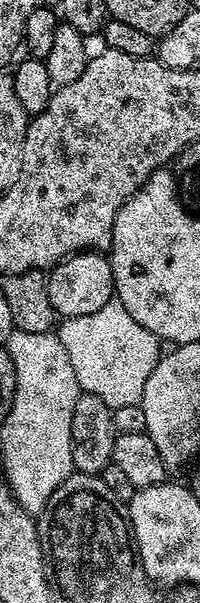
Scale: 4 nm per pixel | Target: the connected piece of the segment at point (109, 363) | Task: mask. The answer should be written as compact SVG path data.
M110 300L90 315L63 318L58 325L58 336L62 347L66 347L66 355L70 355L70 363L74 366L74 379L78 379L83 392L98 395L98 399L102 399L102 403L106 403L113 410L126 407L127 404L140 404L146 379L150 379L150 371L154 371L154 367L160 362L162 345L154 334L142 327L142 323L131 317L130 311L126 311L120 301Z

